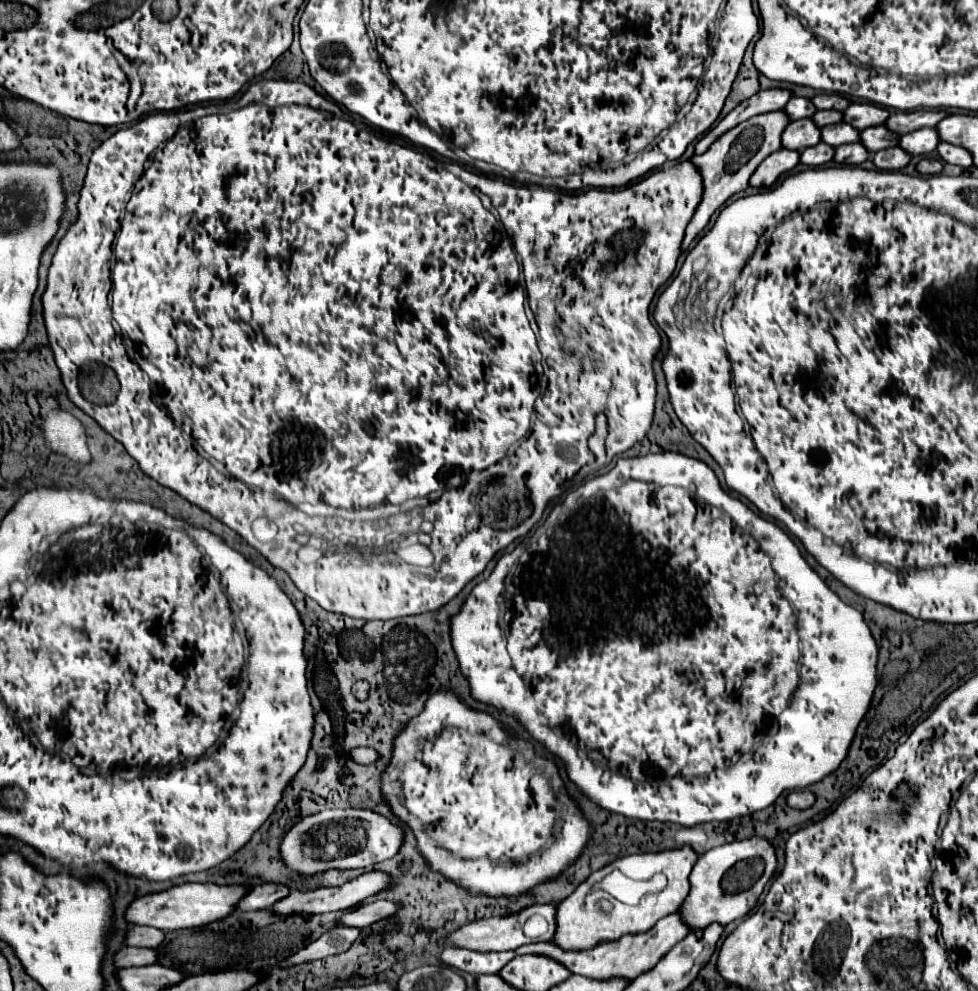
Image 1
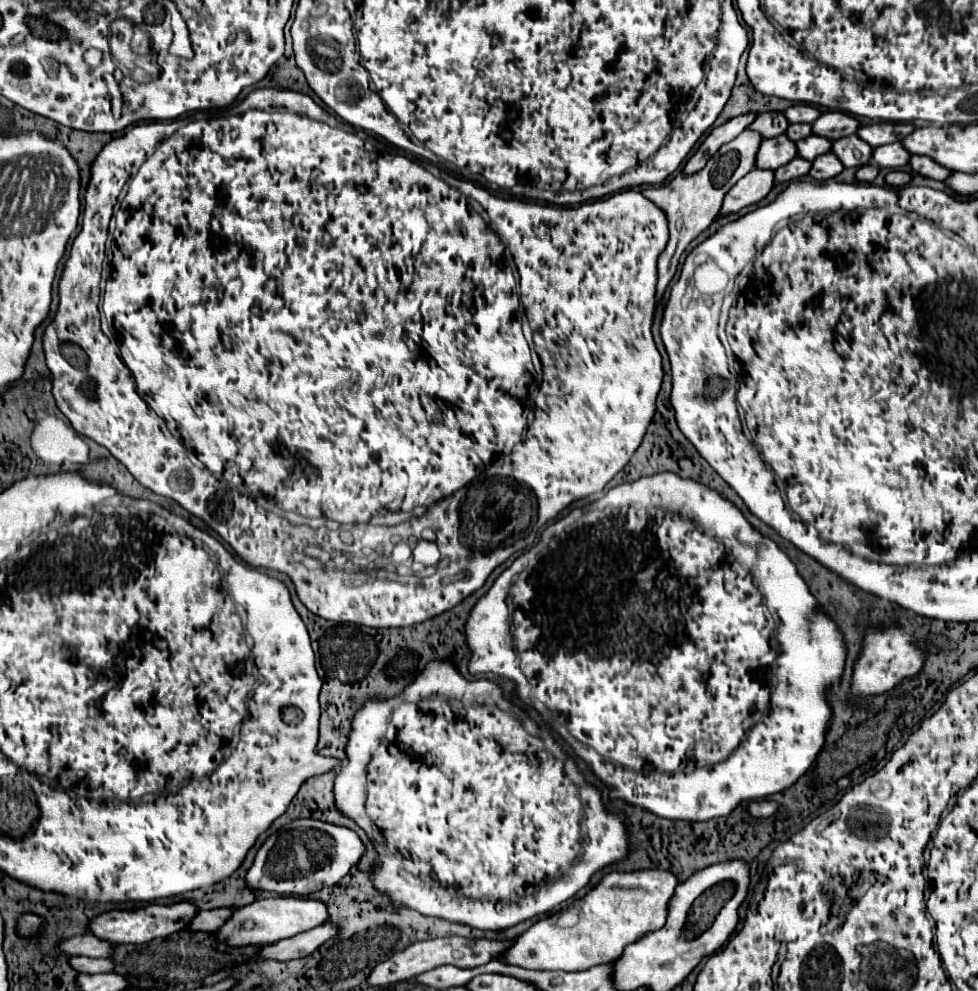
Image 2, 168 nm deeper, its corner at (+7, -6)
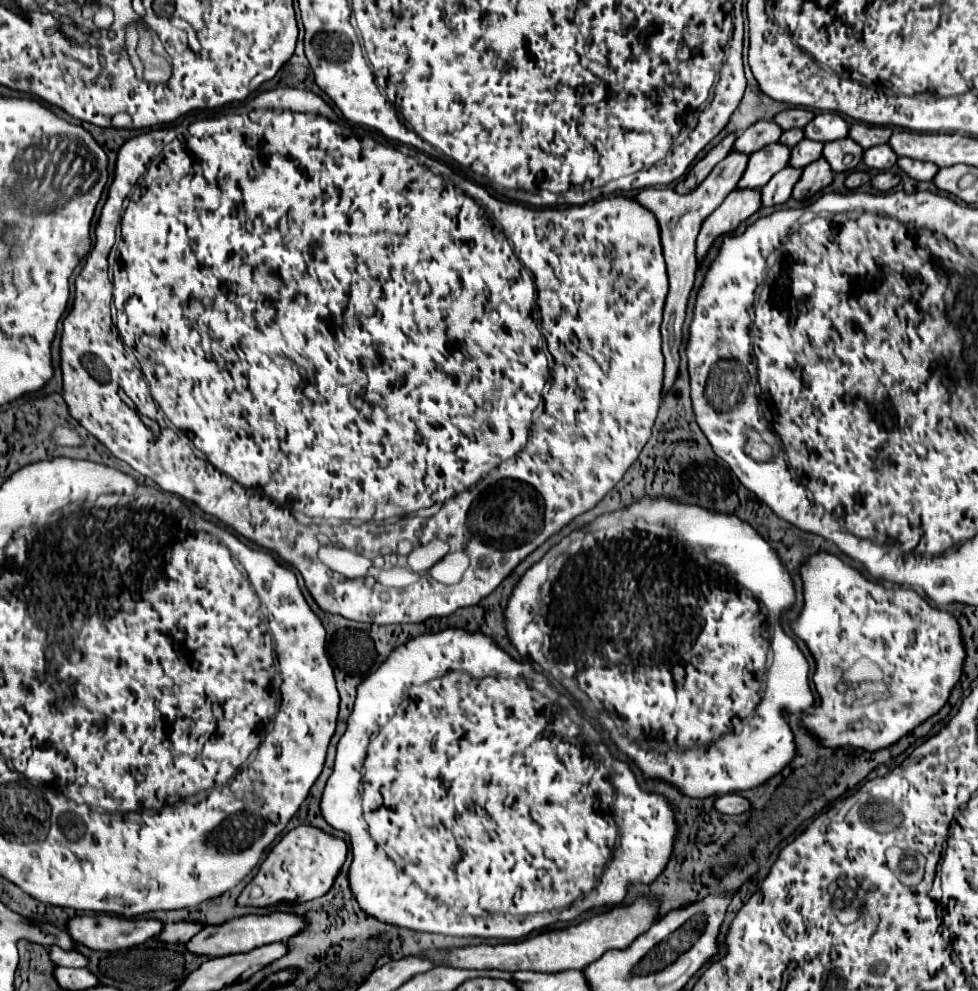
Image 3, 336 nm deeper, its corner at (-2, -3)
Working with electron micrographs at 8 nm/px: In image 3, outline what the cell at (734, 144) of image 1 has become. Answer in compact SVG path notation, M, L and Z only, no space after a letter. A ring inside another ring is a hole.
M729 153L711 173L709 177L689 191L687 195L677 195L673 189L643 189L635 201L649 209L659 223L661 229L661 245L663 255L667 263L669 273L669 295L665 301L665 313L661 323L661 335L663 335L663 355L665 355L665 381L663 381L663 397L673 387L679 371L679 347L683 343L683 323L687 317L687 301L695 283L695 271L697 271L697 259L695 259L695 239L701 229L701 223L725 201L725 197L735 189L737 181L741 179L741 173L747 165L747 155L743 153Z

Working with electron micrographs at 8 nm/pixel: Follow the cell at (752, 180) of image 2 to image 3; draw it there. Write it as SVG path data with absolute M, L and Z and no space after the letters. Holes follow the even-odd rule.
M743 189L729 193L723 205L715 209L701 225L697 237L697 263L703 263L717 237L735 231L759 207L761 207L761 193L757 189Z

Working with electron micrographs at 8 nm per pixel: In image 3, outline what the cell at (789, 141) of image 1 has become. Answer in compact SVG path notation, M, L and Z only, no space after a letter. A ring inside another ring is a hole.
M781 143L767 145L749 157L749 165L737 183L737 189L761 189L769 179L789 163L789 147Z

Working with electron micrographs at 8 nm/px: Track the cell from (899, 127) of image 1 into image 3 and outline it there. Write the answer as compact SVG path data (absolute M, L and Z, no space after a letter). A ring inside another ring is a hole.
M853 123L849 127L849 137L857 145L861 145L863 149L887 143L889 137L891 137L891 133L893 131L889 127L871 127L871 125L863 125L863 123Z

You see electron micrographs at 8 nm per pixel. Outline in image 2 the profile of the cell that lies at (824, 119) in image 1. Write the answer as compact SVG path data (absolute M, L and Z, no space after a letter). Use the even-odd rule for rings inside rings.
M790 124L788 130L786 130L786 134L794 142L804 140L804 138L808 138L812 134L812 124Z

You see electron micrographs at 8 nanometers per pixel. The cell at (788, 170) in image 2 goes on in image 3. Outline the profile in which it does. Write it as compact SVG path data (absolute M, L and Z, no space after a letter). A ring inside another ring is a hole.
M785 167L777 175L773 175L769 185L761 189L761 207L785 203L799 177L801 177L801 169L791 169L791 167Z

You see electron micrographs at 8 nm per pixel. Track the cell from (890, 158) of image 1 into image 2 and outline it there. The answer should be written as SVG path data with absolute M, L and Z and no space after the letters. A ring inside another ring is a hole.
M866 164L856 172L856 178L860 182L872 182L876 176L880 174L880 166L878 164Z

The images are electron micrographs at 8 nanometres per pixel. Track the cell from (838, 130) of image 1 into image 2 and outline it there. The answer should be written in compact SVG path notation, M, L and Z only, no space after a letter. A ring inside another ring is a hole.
M816 134L808 136L806 140L796 142L796 146L798 146L798 154L802 158L806 158L806 160L814 160L816 156L826 154L826 152L832 150L832 142L826 140L824 136L816 136Z

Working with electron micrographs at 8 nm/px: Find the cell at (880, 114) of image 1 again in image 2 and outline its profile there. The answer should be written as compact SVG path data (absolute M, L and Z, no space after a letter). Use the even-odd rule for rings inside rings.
M838 110L824 112L820 116L820 120L816 120L812 124L812 130L818 136L826 136L830 140L838 140L838 138L844 138L844 136L856 134L858 128L860 128L860 122L854 116L850 116L846 112L838 112Z

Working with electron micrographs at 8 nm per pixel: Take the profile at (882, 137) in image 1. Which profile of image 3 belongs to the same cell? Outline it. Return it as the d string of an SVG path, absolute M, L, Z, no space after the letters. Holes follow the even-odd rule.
M849 137L823 145L823 157L829 161L833 173L853 171L861 163L861 155L863 149L857 143L853 143Z

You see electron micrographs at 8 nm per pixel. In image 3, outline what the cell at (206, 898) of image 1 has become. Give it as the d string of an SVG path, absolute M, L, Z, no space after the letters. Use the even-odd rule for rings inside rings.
M103 913L101 915L81 915L81 917L73 917L67 921L69 937L75 943L85 945L95 951L119 951L119 949L135 947L155 937L161 929L163 929L163 923L155 919L123 919L115 915L103 915Z

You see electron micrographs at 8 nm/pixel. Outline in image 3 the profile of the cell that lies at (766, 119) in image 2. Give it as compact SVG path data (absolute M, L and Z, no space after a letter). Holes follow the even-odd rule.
M757 121L735 139L735 145L731 151L751 155L763 149L763 145L777 143L779 137L781 137L781 127L775 127L775 121Z

